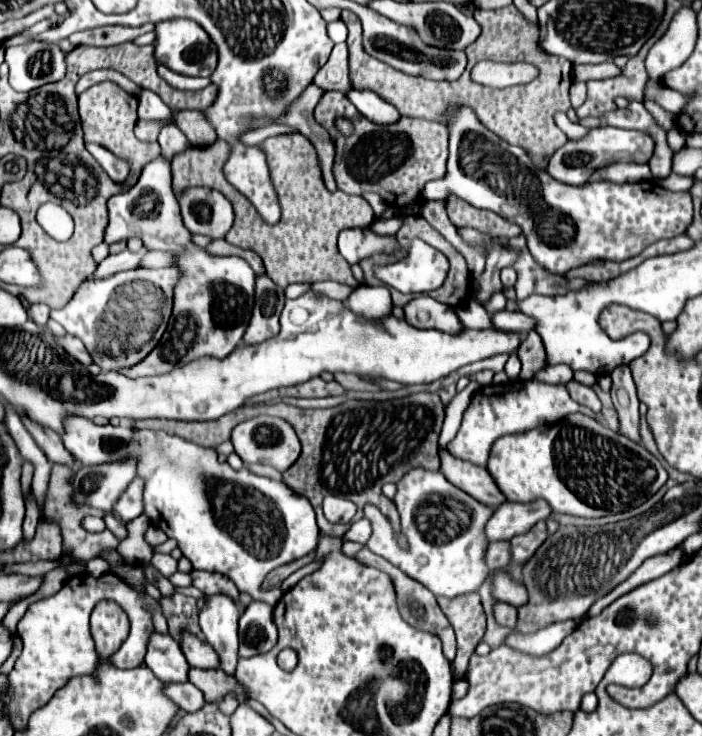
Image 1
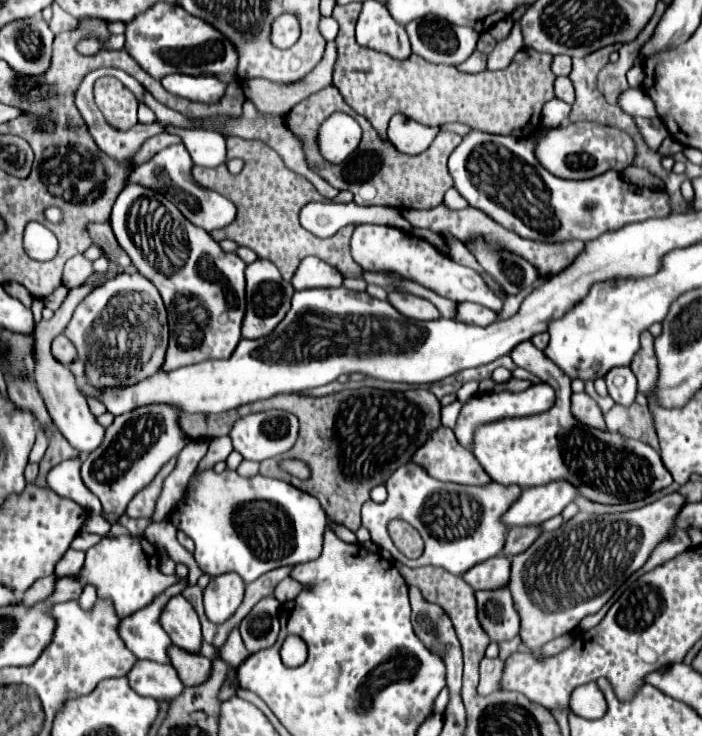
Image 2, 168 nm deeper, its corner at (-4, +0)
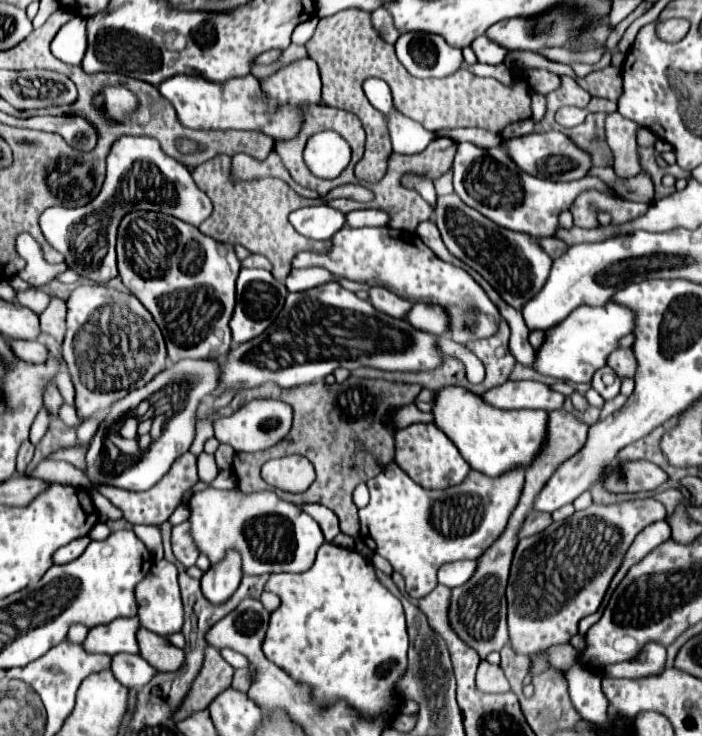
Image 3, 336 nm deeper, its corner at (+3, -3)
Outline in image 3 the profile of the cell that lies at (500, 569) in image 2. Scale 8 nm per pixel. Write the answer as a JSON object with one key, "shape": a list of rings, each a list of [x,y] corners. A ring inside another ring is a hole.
{"shape":[[[459,560],[459,562],[451,562],[441,566],[439,570],[439,582],[449,586],[449,588],[457,588],[463,586],[477,570],[477,560]]]}

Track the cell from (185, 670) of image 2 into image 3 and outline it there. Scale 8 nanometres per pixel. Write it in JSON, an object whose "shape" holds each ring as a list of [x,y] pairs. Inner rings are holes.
{"shape":[[[145,628],[137,634],[141,642],[141,656],[159,672],[175,672],[185,664],[185,652],[175,648],[167,638],[161,638]]]}

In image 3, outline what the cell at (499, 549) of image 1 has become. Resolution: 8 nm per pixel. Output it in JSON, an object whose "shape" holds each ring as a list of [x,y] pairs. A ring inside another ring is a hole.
{"shape":[[[529,512],[525,522],[521,524],[521,530],[517,534],[517,538],[527,538],[527,536],[533,536],[533,534],[539,534],[543,532],[547,526],[551,524],[551,514],[533,514]]]}

